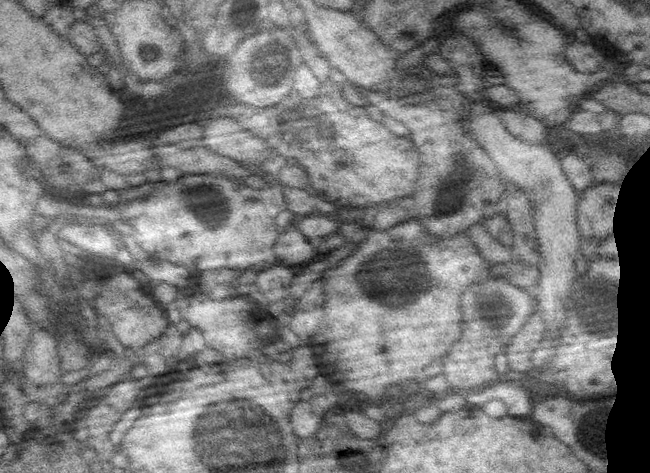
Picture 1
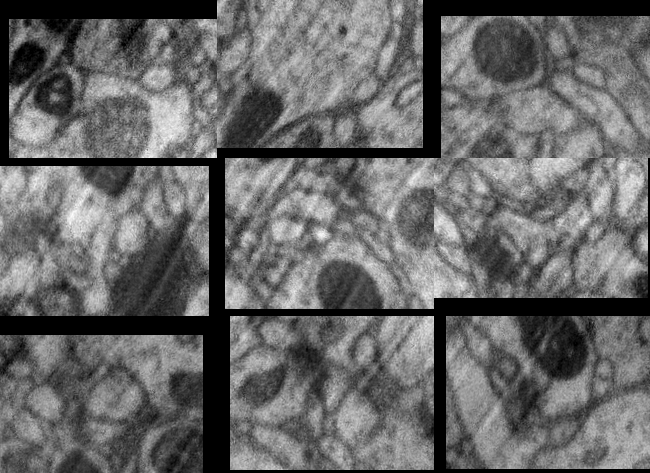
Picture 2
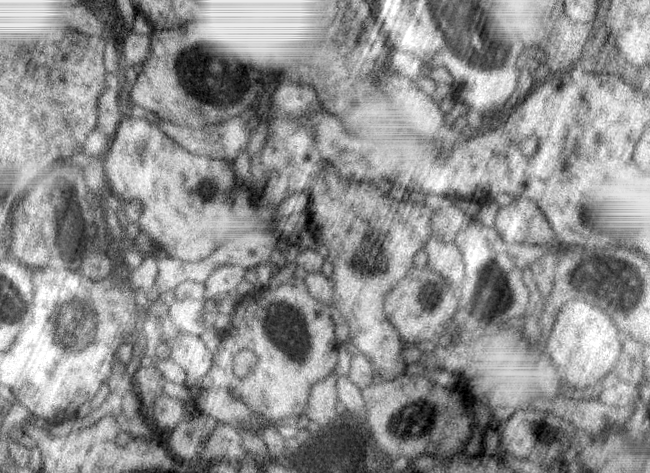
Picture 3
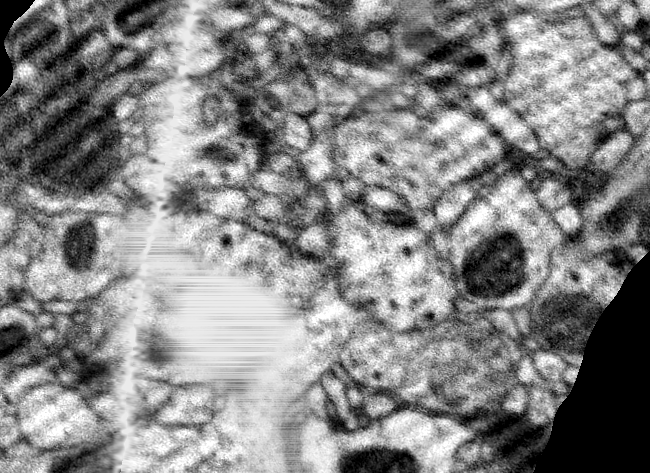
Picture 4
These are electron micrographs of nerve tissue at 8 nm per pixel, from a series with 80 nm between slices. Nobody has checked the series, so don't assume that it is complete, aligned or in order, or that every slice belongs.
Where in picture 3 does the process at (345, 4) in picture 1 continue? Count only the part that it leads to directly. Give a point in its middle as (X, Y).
(523, 223)

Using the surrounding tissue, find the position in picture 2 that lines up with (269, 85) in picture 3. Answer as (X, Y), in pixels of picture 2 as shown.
(560, 65)

